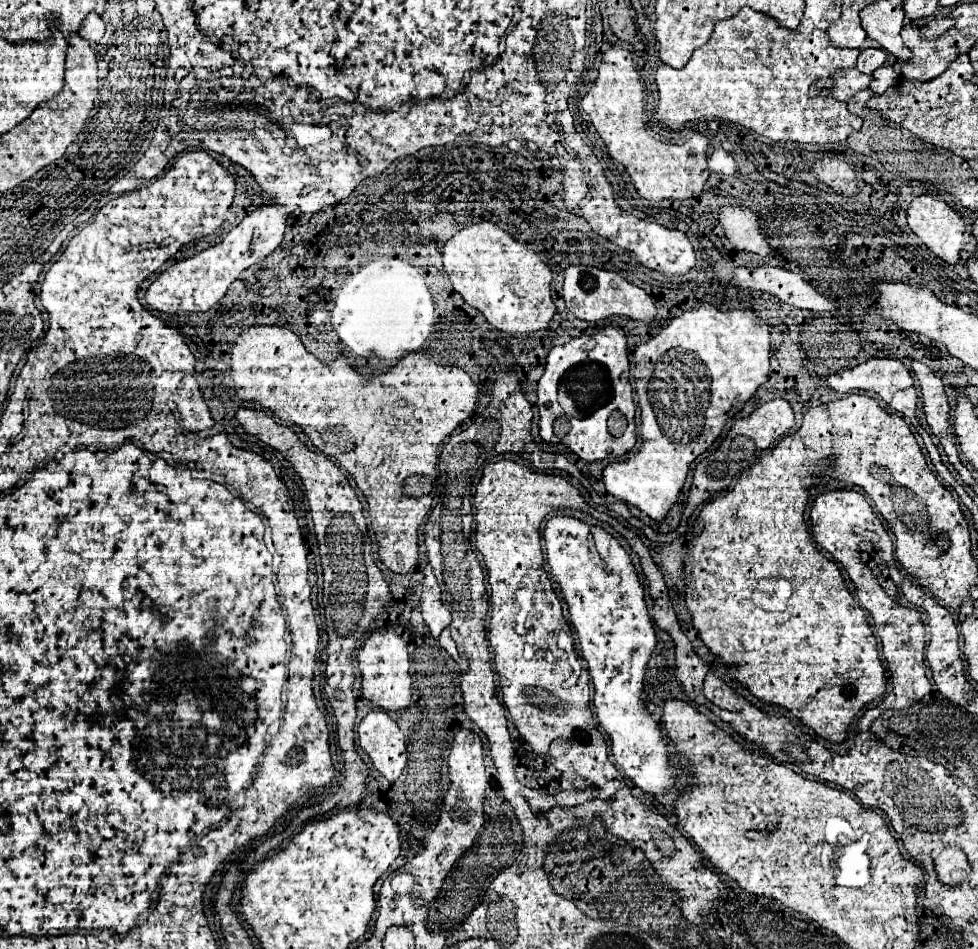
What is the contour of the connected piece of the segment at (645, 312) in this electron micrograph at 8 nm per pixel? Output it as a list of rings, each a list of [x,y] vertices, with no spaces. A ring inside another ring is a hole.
[[[569,266],[565,270],[563,298],[565,298],[569,312],[573,312],[575,318],[585,320],[585,322],[599,322],[599,320],[607,320],[611,316],[625,316],[631,320],[651,324],[653,318],[657,316],[655,304],[645,290],[629,284],[617,272],[605,272],[599,268]]]

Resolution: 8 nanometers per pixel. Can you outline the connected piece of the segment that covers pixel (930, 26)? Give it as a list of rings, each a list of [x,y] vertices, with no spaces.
[[[941,14],[941,16],[933,18],[933,20],[929,20],[929,22],[921,28],[921,38],[923,38],[923,40],[935,40],[935,38],[941,36],[945,30],[949,30],[951,24],[953,24],[953,22],[947,18],[947,14]]]

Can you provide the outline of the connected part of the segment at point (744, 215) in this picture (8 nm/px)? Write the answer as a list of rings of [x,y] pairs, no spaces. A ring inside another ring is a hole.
[[[737,206],[719,208],[719,224],[725,236],[733,242],[736,251],[747,251],[761,258],[775,254],[775,248],[767,242],[763,234],[759,216],[753,210],[739,210]]]

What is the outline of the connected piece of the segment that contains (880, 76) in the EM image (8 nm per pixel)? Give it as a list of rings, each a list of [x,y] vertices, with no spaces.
[[[881,66],[873,72],[873,80],[869,84],[869,90],[875,94],[883,94],[887,88],[895,86],[899,82],[899,74],[893,70],[893,66]]]

